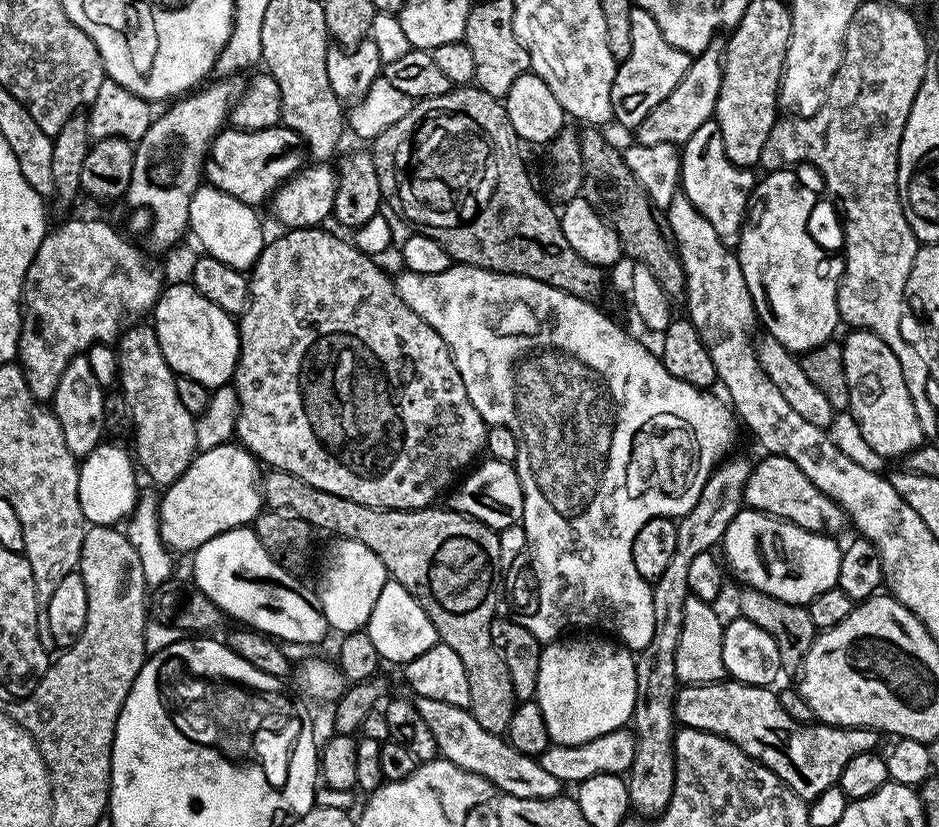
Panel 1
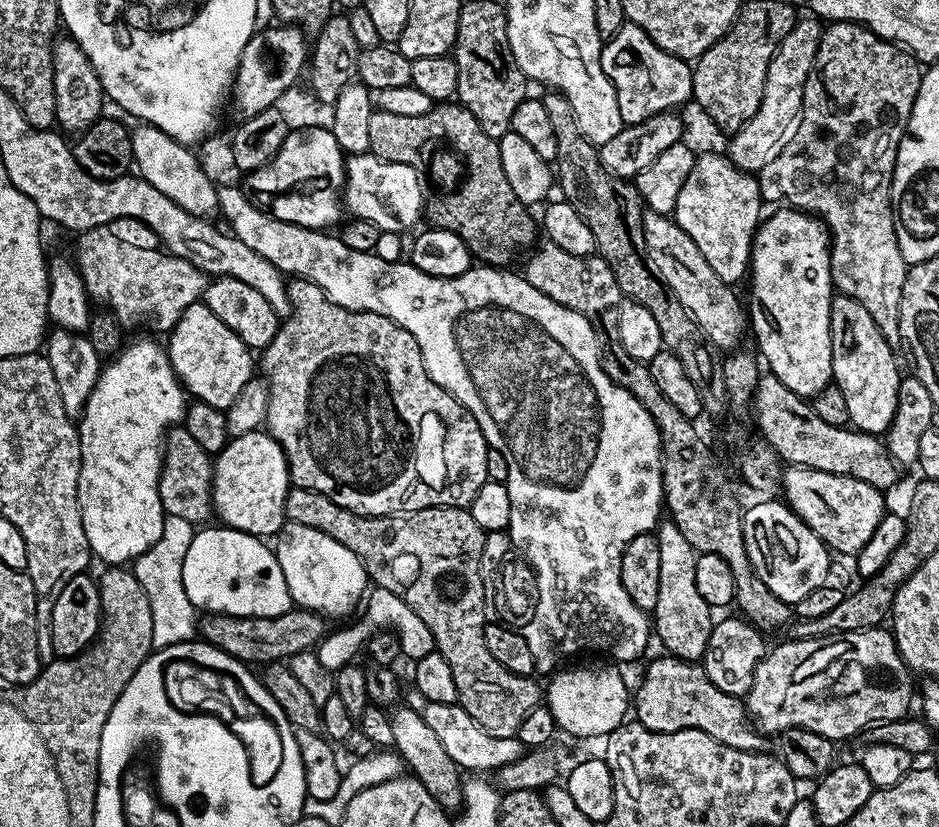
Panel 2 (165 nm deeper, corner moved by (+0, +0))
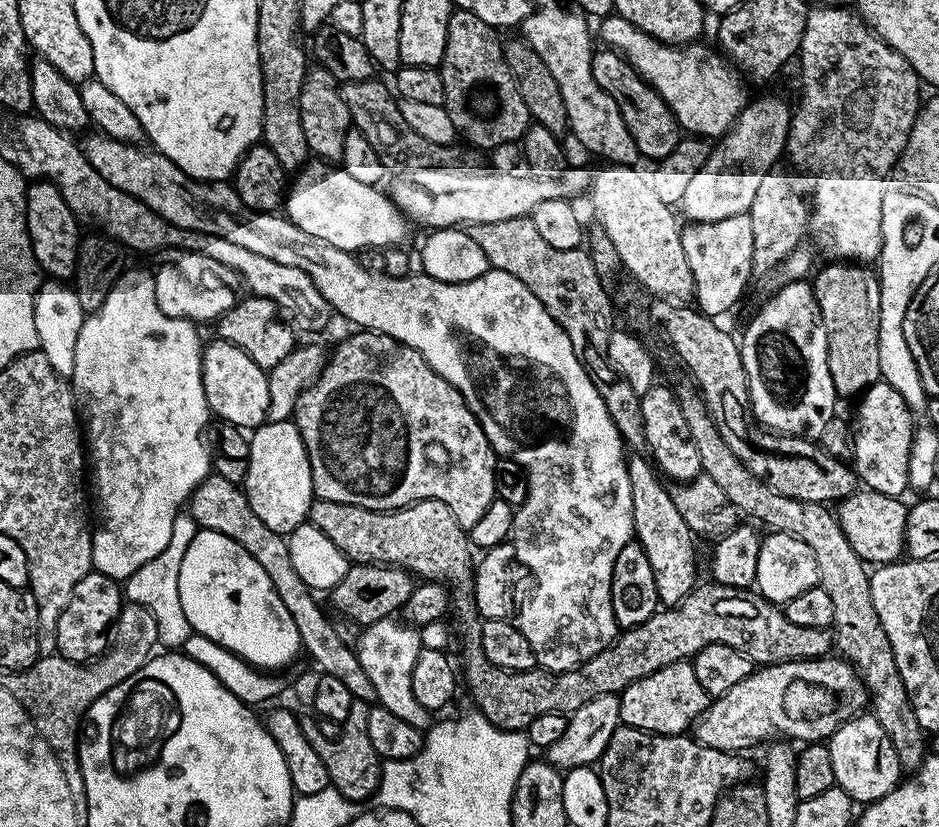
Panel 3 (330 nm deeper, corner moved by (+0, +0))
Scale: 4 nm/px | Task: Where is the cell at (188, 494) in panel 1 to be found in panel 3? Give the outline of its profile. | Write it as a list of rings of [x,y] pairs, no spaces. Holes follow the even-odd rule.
[[[291,419],[268,420],[251,433],[248,442],[248,469],[242,487],[244,496],[250,502],[250,510],[254,510],[254,514],[258,514],[258,518],[262,518],[262,522],[266,522],[266,526],[270,526],[270,530],[274,530],[279,536],[287,537],[297,526],[307,521],[314,499],[310,458],[300,432]]]

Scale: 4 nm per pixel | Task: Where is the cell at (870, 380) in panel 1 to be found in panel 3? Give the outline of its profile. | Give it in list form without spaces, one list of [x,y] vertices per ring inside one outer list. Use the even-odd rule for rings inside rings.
[[[828,262],[818,272],[811,285],[826,326],[830,378],[834,378],[837,397],[856,398],[881,379],[878,362],[880,277],[871,267],[855,262]]]

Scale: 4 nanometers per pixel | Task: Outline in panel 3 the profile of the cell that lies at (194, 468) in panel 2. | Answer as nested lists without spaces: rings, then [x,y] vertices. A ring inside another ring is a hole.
[[[209,474],[192,492],[186,508],[203,531],[226,534],[226,538],[234,538],[234,542],[238,542],[238,546],[242,546],[248,551],[254,558],[254,562],[258,562],[258,566],[262,566],[262,570],[266,570],[270,582],[274,582],[274,590],[278,590],[278,598],[282,598],[282,606],[286,606],[286,610],[290,610],[290,618],[294,618],[294,626],[298,626],[300,647],[305,653],[308,651],[309,658],[314,662],[312,664],[323,675],[330,678],[339,678],[346,685],[346,690],[350,690],[350,694],[355,699],[375,701],[376,691],[370,680],[366,678],[366,672],[362,670],[355,651],[349,644],[342,642],[342,638],[337,637],[337,632],[334,630],[329,615],[324,614],[323,610],[320,609],[319,602],[312,597],[315,596],[313,589],[309,588],[306,582],[302,582],[302,578],[298,578],[298,570],[294,570],[294,562],[290,562],[287,539],[279,536],[274,530],[270,530],[270,526],[266,526],[266,522],[262,522],[262,518],[258,518],[258,514],[254,514],[254,510],[250,510],[250,502],[244,496],[243,487],[221,476]]]

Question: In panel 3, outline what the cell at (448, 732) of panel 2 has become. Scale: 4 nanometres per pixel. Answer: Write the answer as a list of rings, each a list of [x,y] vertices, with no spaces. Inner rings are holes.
[[[387,618],[365,627],[354,651],[362,670],[366,672],[366,678],[374,686],[379,707],[390,710],[390,714],[398,714],[402,722],[410,722],[410,726],[424,730],[429,727],[430,713],[421,706],[418,698],[414,698],[410,686],[414,662],[418,662],[421,647],[419,631],[413,625],[405,624],[396,618]]]

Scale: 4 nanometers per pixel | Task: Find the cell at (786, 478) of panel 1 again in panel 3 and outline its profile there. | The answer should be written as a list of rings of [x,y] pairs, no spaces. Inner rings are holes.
[[[857,490],[851,496],[839,501],[838,519],[850,546],[860,559],[872,566],[895,564],[904,552],[906,514],[908,508],[903,499],[867,490]]]

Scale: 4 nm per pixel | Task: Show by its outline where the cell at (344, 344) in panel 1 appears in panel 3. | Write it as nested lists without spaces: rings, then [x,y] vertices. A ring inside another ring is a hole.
[[[356,330],[353,333],[353,336],[346,337],[333,352],[331,349],[330,359],[325,363],[324,369],[320,371],[314,383],[297,398],[296,402],[294,423],[310,458],[312,491],[315,499],[346,502],[379,512],[390,512],[393,508],[407,508],[409,504],[415,504],[417,500],[440,500],[443,504],[450,506],[454,518],[464,529],[472,529],[474,522],[478,522],[478,518],[482,518],[482,514],[486,514],[486,506],[490,506],[490,502],[496,499],[494,474],[492,473],[494,453],[478,418],[469,410],[460,391],[454,386],[450,386],[450,382],[446,382],[446,378],[438,375],[426,362],[426,358],[422,358],[422,354],[418,354],[418,350],[414,350],[381,332]]]

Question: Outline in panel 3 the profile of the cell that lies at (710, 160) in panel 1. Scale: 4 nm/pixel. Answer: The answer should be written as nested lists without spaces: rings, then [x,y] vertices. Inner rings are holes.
[[[743,212],[718,222],[692,222],[687,227],[681,231],[680,237],[692,275],[695,307],[705,316],[720,318],[723,312],[730,311],[739,302],[748,280],[753,279],[754,233],[750,227],[750,218],[747,212]]]

